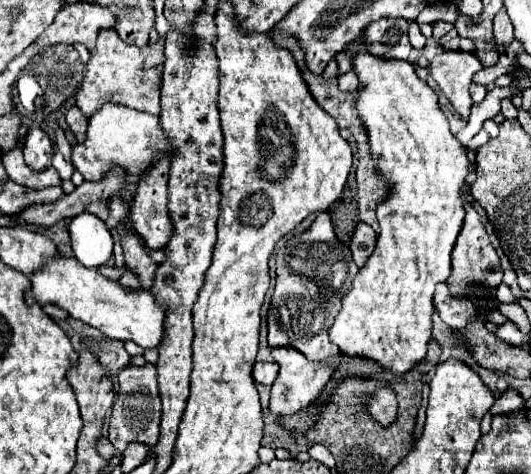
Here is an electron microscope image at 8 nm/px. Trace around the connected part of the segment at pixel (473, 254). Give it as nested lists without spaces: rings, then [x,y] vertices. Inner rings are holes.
[[[464,183],[464,187],[462,187],[462,201],[464,201],[466,217],[464,217],[464,225],[462,225],[460,235],[458,235],[458,241],[454,245],[454,251],[452,251],[452,275],[448,279],[454,295],[466,295],[466,291],[460,291],[466,285],[496,287],[496,285],[502,283],[502,269],[500,269],[500,261],[498,261],[496,249],[492,247],[492,243],[488,239],[488,233],[484,229],[484,223],[482,223],[480,215],[476,213],[474,205],[468,201],[468,189],[470,187]]]

